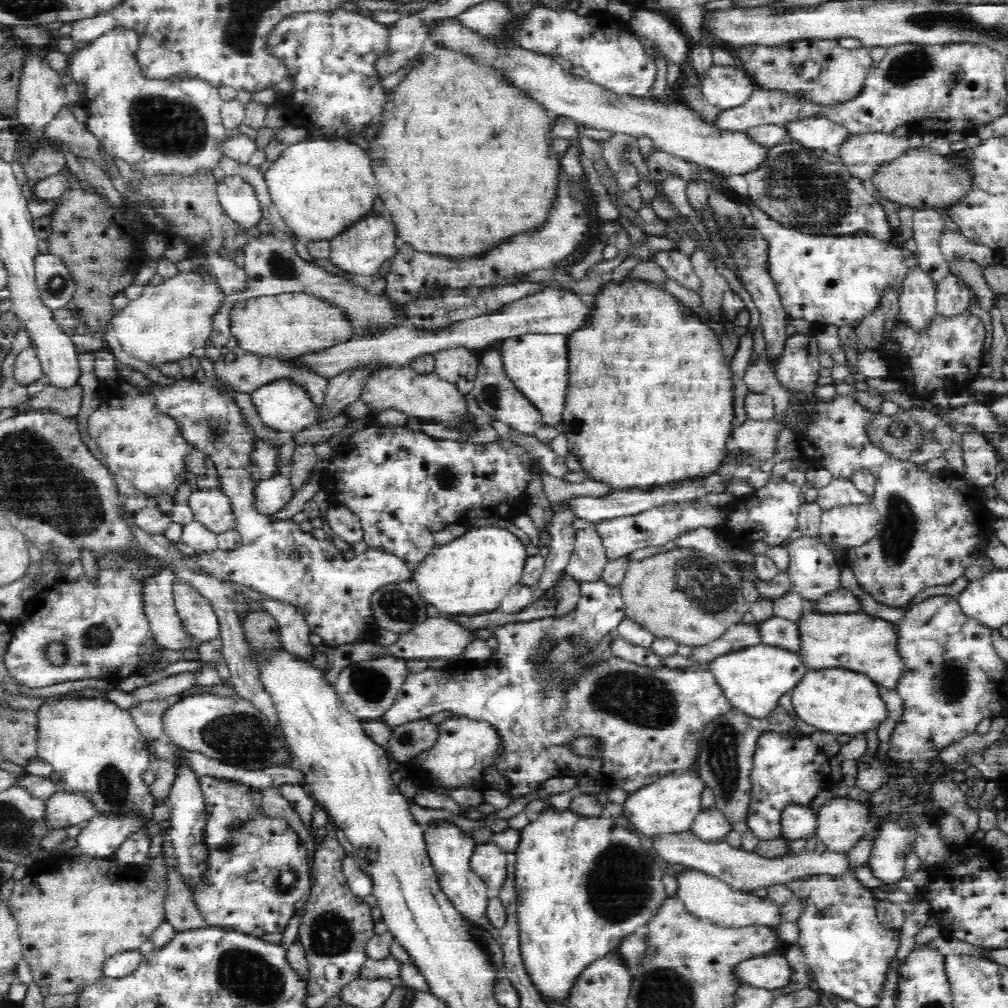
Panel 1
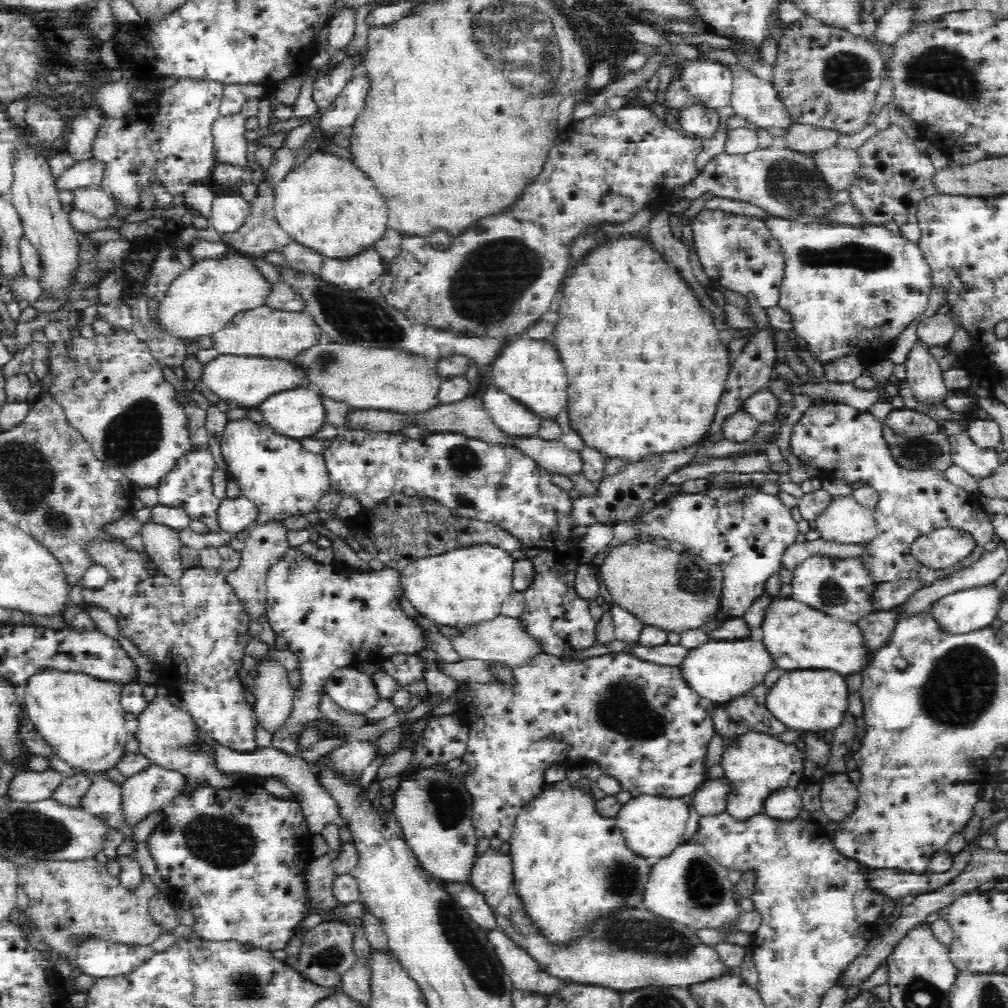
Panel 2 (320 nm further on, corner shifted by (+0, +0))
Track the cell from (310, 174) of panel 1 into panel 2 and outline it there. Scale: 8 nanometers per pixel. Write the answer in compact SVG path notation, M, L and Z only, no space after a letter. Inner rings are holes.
M316 148L273 189L275 217L295 242L328 258L343 259L372 247L387 230L387 206L373 182L348 158Z

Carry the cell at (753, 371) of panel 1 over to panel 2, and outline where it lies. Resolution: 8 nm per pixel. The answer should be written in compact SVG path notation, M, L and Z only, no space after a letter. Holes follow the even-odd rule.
M816 400L804 412L803 417L794 424L790 448L804 465L819 469L824 476L839 478L850 485L865 482L874 487L879 494L878 506L873 510L877 534L867 545L864 545L863 551L858 556L859 561L868 571L874 584L910 581L910 583L916 583L920 589L924 589L976 562L985 551L984 546L995 538L995 528L991 525L990 515L983 510L983 506L979 503L980 494L968 493L966 490L954 486L952 482L948 482L948 478L942 470L933 470L933 468L907 470L900 466L896 462L895 456L892 455L887 440L884 439L882 424L868 411L856 410L856 407L848 406L846 403ZM942 527L956 527L970 532L976 541L974 550L964 560L960 560L958 564L954 564L950 568L936 567L933 569L920 564L910 553L913 542L920 535L928 534Z

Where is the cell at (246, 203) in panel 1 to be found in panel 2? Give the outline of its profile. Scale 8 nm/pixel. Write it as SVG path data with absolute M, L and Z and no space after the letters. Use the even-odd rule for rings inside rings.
M221 188L212 201L210 223L217 232L232 234L238 231L250 214L250 204L238 192Z

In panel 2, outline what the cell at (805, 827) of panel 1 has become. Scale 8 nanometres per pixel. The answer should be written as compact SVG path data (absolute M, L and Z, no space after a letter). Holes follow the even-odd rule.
M784 787L768 795L764 802L764 814L774 820L794 820L798 812L802 810L802 798L800 790Z

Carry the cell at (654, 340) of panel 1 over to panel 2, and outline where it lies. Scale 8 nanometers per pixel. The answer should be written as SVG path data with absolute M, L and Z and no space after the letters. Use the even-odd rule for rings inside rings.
M637 232L624 236L611 236L611 240L602 247L590 250L582 264L574 268L570 278L563 280L564 289L559 300L559 318L555 324L552 341L560 360L566 366L566 374L570 380L568 388L568 414L571 428L578 432L584 441L584 448L600 453L602 457L612 460L624 460L628 465L638 465L649 457L658 457L669 453L680 453L692 449L708 440L710 428L714 422L718 402L726 386L733 356L720 340L720 331L714 327L713 315L701 304L692 288L686 284L677 270L668 264L662 257L661 251L650 242L642 241Z

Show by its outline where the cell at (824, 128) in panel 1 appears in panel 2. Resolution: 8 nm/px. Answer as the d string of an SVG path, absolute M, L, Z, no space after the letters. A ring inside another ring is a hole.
M732 66L732 80L731 106L750 127L788 130L793 126L790 111L780 101L772 81L762 80L736 66Z

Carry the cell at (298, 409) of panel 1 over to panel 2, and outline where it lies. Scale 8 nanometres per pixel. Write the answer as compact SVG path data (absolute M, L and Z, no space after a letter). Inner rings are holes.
M302 386L268 395L268 398L265 398L264 402L256 408L274 433L296 440L314 437L325 422L325 410L320 395L311 386Z

